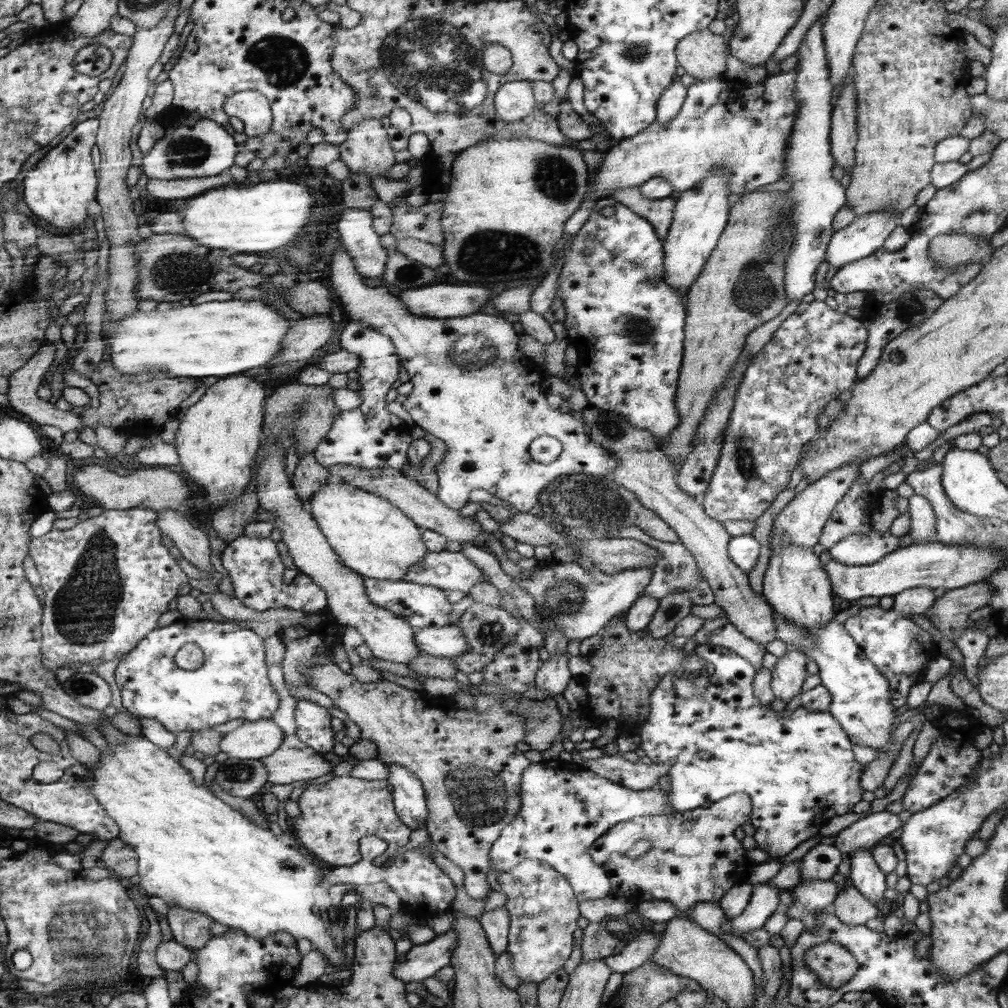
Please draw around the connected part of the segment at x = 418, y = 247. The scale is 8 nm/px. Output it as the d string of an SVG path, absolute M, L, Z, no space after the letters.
M401 238L392 248L405 254L410 260L420 262L432 269L445 266L443 248L441 246L420 241L416 238Z

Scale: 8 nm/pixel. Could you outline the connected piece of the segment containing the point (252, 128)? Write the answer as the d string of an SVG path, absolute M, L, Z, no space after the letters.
M242 91L229 96L224 109L228 116L243 120L243 132L248 137L260 137L272 128L273 111L269 100L261 92Z

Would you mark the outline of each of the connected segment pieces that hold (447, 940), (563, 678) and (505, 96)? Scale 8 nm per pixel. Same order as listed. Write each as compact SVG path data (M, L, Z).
M449 929L426 944L412 945L406 961L395 966L394 976L406 982L429 982L431 976L450 965L457 945L457 932Z
M554 654L548 661L542 662L541 669L537 672L536 688L552 695L564 694L572 677L568 667L569 658L570 655Z
M506 81L496 92L494 106L502 119L522 119L537 110L532 81Z

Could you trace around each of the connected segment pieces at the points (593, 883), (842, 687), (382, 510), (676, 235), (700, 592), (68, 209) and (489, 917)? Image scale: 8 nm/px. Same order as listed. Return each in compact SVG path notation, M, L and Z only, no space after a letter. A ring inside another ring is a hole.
M542 760L537 764L532 764L528 770L526 770L525 774L522 775L521 778L521 803L520 808L518 809L517 815L512 823L510 823L504 830L501 832L500 838L496 843L493 844L492 854L490 855L490 860L493 860L491 864L491 868L495 868L496 876L498 874L503 874L507 870L511 870L517 866L517 864L522 863L524 860L528 858L535 858L536 860L541 859L546 864L549 864L556 872L562 873L562 876L566 877L566 880L569 880L569 883L573 887L573 891L577 892L578 900L596 900L598 898L606 898L611 894L612 891L612 880L610 876L608 876L605 868L602 868L601 865L597 863L593 859L591 855L591 848L593 848L593 843L596 842L598 838L602 835L605 835L610 827L613 827L618 823L625 823L627 820L636 819L640 816L660 816L662 814L668 815L673 808L669 803L669 794L666 791L663 791L658 786L651 788L649 790L634 790L630 788L626 788L625 785L618 784L618 781L611 781L606 777L600 776L598 773L590 772L590 770L586 770L586 766L584 764L575 764L570 761L561 761L561 760Z
M779 612L772 613L776 625L776 639L782 640L788 647L804 647L809 661L814 661L820 671L817 673L831 695L828 711L845 729L852 744L870 746L878 758L888 742L892 740L892 728L897 708L890 702L890 687L887 678L878 672L877 666L869 661L864 650L860 648L845 626L836 620L828 621L826 629L804 632L804 628L794 626L792 621L784 620Z
M346 482L342 486L329 483L314 493L307 507L336 550L339 560L362 577L402 581L409 568L429 554L429 548L423 540L423 529L397 505L366 489L354 487Z
M718 171L702 184L680 194L673 212L673 223L664 237L664 282L681 294L688 294L696 278L702 273L712 251L716 250L718 239L729 221L730 202L728 194L728 173Z
M649 537L648 544L661 553L661 559L655 564L653 578L642 595L648 595L660 600L676 591L686 589L686 595L692 599L694 605L706 606L715 602L713 590L705 578L701 576L693 554L680 541L677 543L662 542L661 540Z
M98 117L86 120L80 120L78 126L70 132L70 136L66 136L55 148L52 148L48 154L44 156L37 164L23 176L24 186L24 202L38 218L52 224L54 228L60 230L74 230L80 224L84 224L84 220L88 218L88 204L97 197L96 194L96 170L90 158L90 152L97 144L96 130L98 130Z
M504 907L496 908L492 912L483 912L479 917L484 926L485 935L489 939L491 948L496 956L500 956L507 951L509 943L510 915Z

